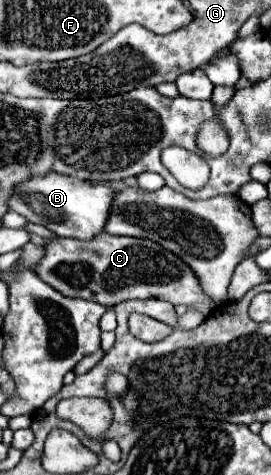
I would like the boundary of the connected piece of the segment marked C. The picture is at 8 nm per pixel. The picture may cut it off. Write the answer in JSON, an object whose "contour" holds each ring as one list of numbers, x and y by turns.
{"contour":[[106,232,96,234,92,240,50,238,44,242,44,256,34,266,34,272,42,282,68,298,94,300,108,308,126,300,160,298,174,306,200,306,206,316,214,310,214,302,200,290,192,270,176,254,152,240,110,236]]}

